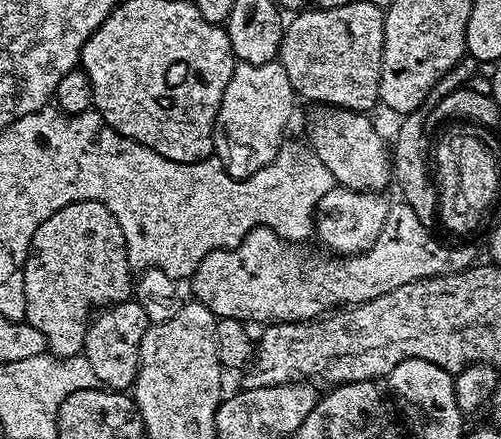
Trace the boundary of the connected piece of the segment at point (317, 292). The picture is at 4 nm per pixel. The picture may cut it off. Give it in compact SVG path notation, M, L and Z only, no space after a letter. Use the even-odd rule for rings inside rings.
M395 200L395 203L392 201L388 205L387 218L383 221L383 232L379 239L354 256L314 254L309 247L298 246L301 245L298 241L282 238L267 226L254 226L236 246L209 252L191 275L189 285L195 293L192 294L194 301L205 304L205 308L215 313L216 319L238 318L244 324L251 324L251 321L270 324L315 320L324 312L338 307L335 306L338 302L368 302L410 282L419 282L422 278L442 278L445 274L459 274L476 265L473 247L455 246L450 250L449 247L442 246L427 230L430 230L428 223L417 220L413 208L409 208L409 204L402 200Z

